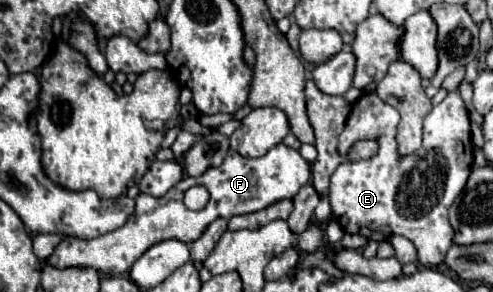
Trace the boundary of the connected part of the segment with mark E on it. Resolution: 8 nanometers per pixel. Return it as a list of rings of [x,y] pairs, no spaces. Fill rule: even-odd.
[[[459,88],[447,92],[445,100],[425,118],[423,148],[421,154],[413,156],[397,154],[395,134],[399,120],[397,110],[385,104],[375,92],[363,94],[353,104],[345,130],[339,134],[339,154],[345,156],[359,138],[377,138],[379,154],[369,160],[343,162],[337,166],[329,184],[331,216],[345,232],[361,234],[367,240],[383,242],[389,238],[389,232],[401,234],[417,246],[421,264],[437,266],[445,262],[445,254],[453,244],[447,210],[465,188],[473,168],[469,112]]]

